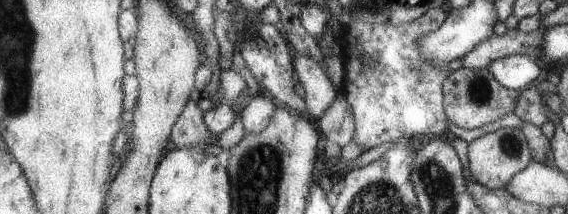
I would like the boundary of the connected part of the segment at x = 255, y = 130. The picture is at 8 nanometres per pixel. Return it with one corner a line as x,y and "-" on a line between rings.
262,90
251,98
250,103
241,111
241,123
245,134
259,134
264,131
277,112
277,104

